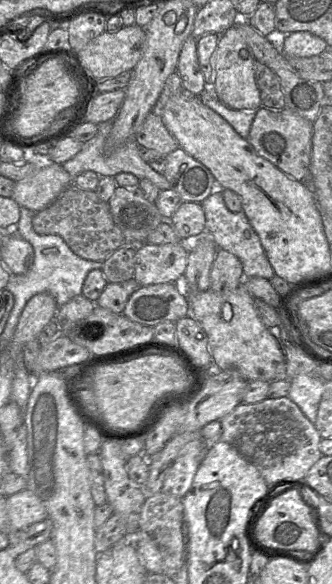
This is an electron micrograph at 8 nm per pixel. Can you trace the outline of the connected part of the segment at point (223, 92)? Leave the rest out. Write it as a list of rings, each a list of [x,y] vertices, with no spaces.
[[[232,26],[219,36],[213,62],[214,83],[210,88],[220,101],[231,109],[257,111],[262,106],[255,79],[255,63],[256,59],[250,47],[236,26]]]

